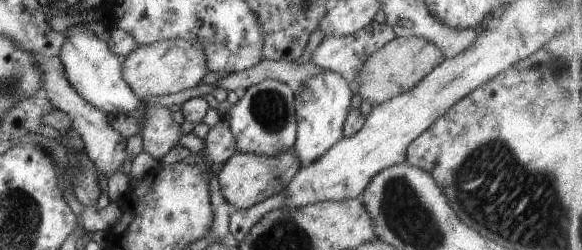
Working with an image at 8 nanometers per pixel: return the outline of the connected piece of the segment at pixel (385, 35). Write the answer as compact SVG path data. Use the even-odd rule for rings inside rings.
M371 21L353 35L326 37L315 49L311 61L351 81L367 58L396 36L387 23Z

